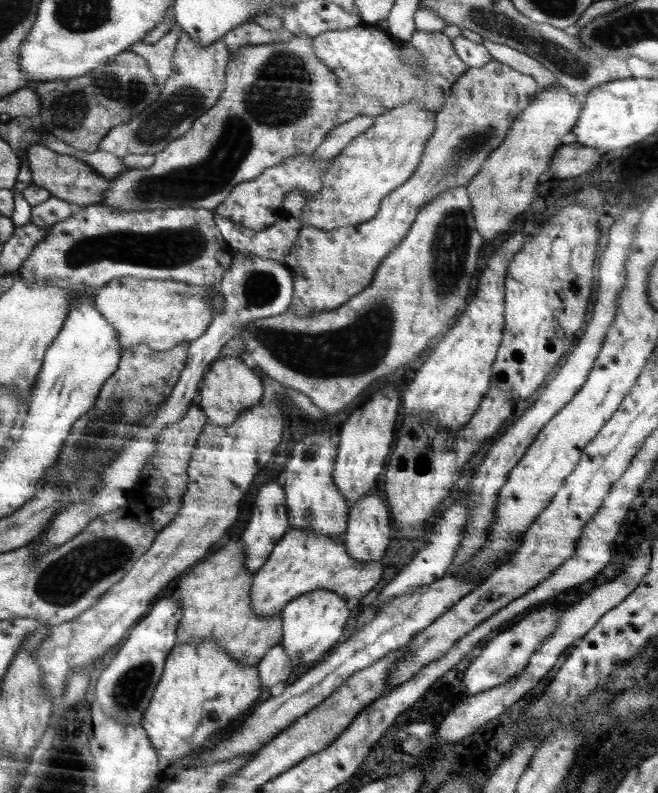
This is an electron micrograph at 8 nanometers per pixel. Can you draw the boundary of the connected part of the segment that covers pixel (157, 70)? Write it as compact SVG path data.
M174 27L155 43L140 40L130 48L132 52L146 60L156 84L160 87L173 71L172 59L181 31L180 27Z

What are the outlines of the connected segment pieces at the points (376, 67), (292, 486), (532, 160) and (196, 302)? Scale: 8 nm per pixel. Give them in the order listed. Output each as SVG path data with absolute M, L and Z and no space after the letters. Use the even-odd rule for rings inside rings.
M363 24L342 31L324 32L312 37L310 44L314 48L314 56L324 62L332 74L336 74L338 84L346 94L360 92L374 96L382 104L384 113L410 100L418 100L426 112L438 113L452 94L454 82L469 68L456 55L452 39L443 31L415 30L410 39L402 40L386 29ZM404 44L412 44L412 48L422 56L422 65L408 65L398 57Z
M330 430L322 434L308 434L308 438L296 444L294 454L286 464L282 486L291 528L298 528L300 531L308 530L308 532L312 530L328 538L339 538L346 532L349 508L346 498L336 488L332 478L338 444L330 442L330 435L332 435Z
M546 86L514 120L503 144L492 152L467 186L476 230L484 241L510 230L516 218L531 208L538 178L548 172L554 154L563 146L562 138L571 135L580 112L580 103L568 88Z
M122 278L114 279L96 291L94 296L94 308L106 316L110 323L114 324L118 331L118 341L122 344L122 350L133 347L136 344L146 343L150 348L158 351L174 348L178 343L196 340L204 334L210 322L212 322L212 303L208 296L212 296L212 285L195 285L183 283L177 280Z

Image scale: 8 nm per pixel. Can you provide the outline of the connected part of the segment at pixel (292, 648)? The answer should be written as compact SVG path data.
M312 590L308 594L302 594L281 610L282 639L281 645L286 650L286 656L290 658L293 667L313 667L320 663L338 645L340 636L344 632L344 626L350 615L347 601L340 598L336 592L328 590Z

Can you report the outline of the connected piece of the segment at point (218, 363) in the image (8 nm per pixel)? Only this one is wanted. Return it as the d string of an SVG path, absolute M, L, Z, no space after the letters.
M229 355L218 356L205 372L202 386L199 388L200 404L207 418L206 423L228 426L242 412L257 406L263 398L262 394L264 394L264 385L260 379L241 358Z

